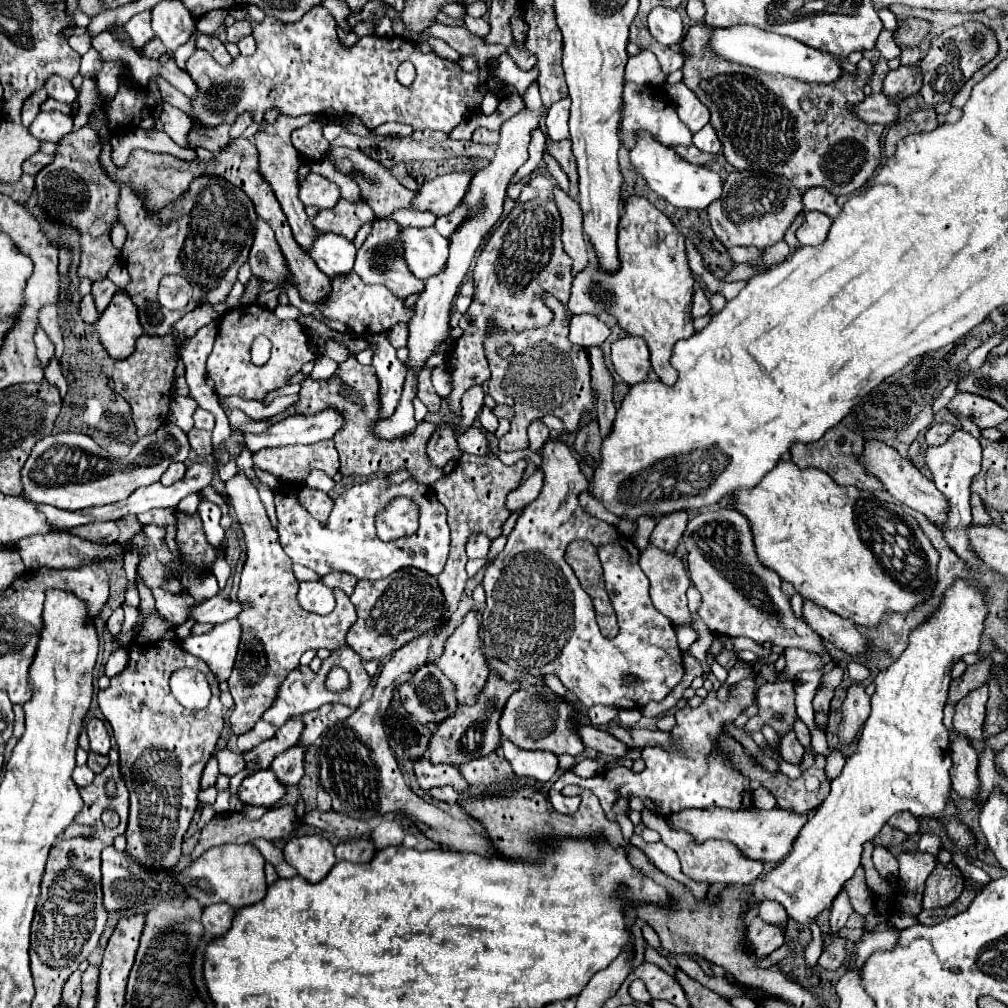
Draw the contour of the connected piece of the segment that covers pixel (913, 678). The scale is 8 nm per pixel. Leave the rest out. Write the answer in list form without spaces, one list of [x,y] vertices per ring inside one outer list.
[[[955,578],[955,582],[943,592],[937,610],[931,612],[923,624],[911,630],[907,650],[889,668],[875,676],[871,714],[863,726],[857,752],[847,758],[843,772],[831,782],[831,794],[825,798],[815,816],[803,826],[789,856],[785,856],[773,870],[751,884],[753,890],[747,900],[747,910],[759,906],[763,900],[773,900],[781,904],[789,918],[801,928],[809,928],[821,912],[831,910],[833,900],[859,868],[863,844],[871,840],[893,814],[907,810],[919,818],[927,818],[945,808],[951,792],[951,748],[949,730],[943,726],[943,706],[947,702],[953,666],[963,658],[963,654],[979,650],[987,612],[985,586],[975,586],[969,580]]]

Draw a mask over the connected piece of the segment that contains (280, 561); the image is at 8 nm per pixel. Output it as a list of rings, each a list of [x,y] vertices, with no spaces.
[[[241,472],[227,480],[225,486],[235,506],[235,516],[239,518],[247,544],[247,560],[241,572],[237,594],[245,608],[239,614],[243,636],[235,668],[231,672],[231,678],[227,680],[229,692],[235,700],[235,708],[229,716],[231,732],[243,734],[245,730],[255,726],[255,722],[267,708],[273,706],[273,698],[277,698],[277,686],[285,680],[285,674],[299,666],[299,658],[303,656],[303,652],[319,648],[327,648],[329,652],[333,652],[345,646],[345,634],[355,624],[357,612],[351,600],[339,589],[333,589],[336,606],[331,614],[319,616],[303,610],[297,602],[299,582],[293,574],[291,558],[283,552],[277,540],[277,532],[267,518],[257,488]]]

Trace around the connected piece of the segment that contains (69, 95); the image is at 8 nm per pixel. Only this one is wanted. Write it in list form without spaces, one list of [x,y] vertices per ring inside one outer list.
[[[53,74],[53,78],[49,78],[49,82],[45,82],[45,90],[49,92],[51,98],[55,98],[59,102],[71,104],[77,98],[77,92],[75,92],[73,84],[65,78],[57,78],[55,74]]]

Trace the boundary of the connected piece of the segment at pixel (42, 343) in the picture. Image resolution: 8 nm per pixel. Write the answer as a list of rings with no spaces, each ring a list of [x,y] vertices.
[[[41,328],[35,332],[35,344],[37,344],[37,356],[39,356],[41,364],[47,366],[51,362],[51,358],[53,358],[53,350],[55,348],[53,348],[51,340],[47,338],[47,334]]]

